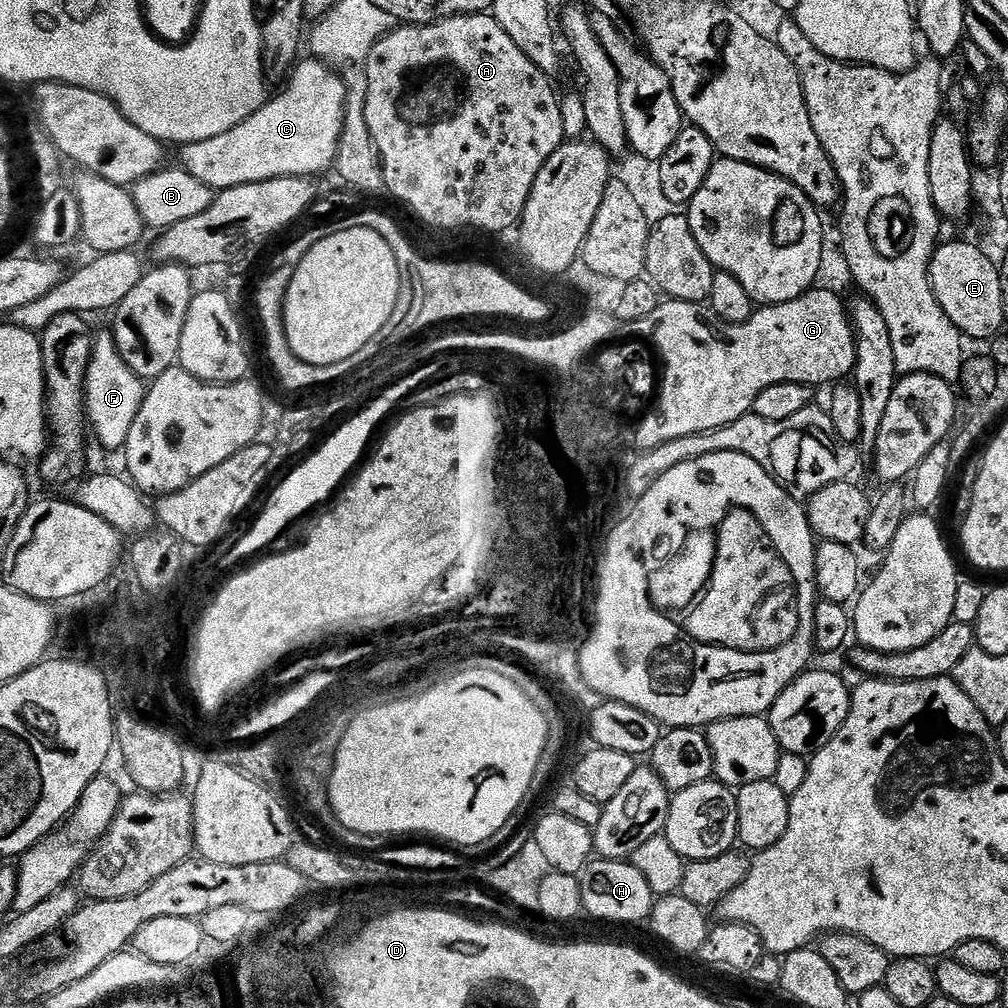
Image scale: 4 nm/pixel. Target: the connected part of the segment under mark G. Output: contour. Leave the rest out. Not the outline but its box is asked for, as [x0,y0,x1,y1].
[640,287,857,444]

